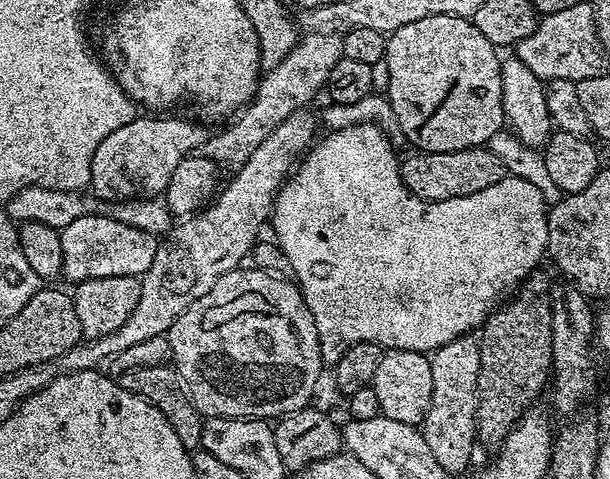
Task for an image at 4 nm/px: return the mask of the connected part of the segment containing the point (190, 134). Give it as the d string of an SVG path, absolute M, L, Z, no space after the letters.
M142 115L128 122L128 126L112 130L112 134L108 134L108 138L104 138L104 142L100 142L92 154L90 188L93 195L102 200L133 202L165 193L172 182L172 174L176 174L176 166L180 166L184 157L208 138L208 132L200 125L189 124L178 116L157 120L154 117L157 115Z

